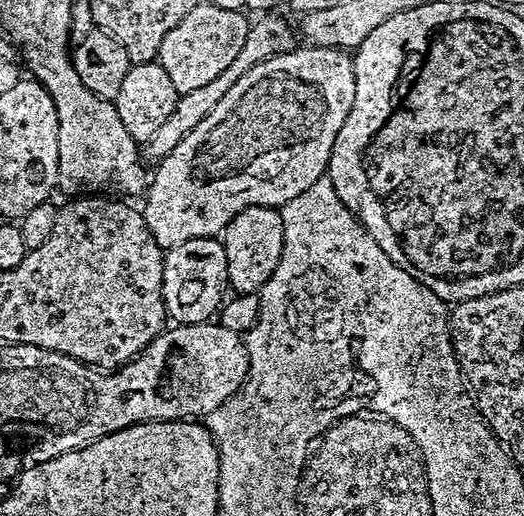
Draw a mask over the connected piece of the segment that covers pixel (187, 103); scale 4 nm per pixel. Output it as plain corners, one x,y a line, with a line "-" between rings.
274,16
261,17
259,19
261,22
253,21
249,25
246,44
242,44
238,56
234,56
230,68
226,68
226,72
222,72
222,76
216,76
210,84
206,84
206,88
196,88
194,92
177,97
174,112
170,112
169,119
162,124
162,128
146,144
146,150
153,160
159,160
170,152
174,152
178,148
178,144
182,144
182,140
186,140
186,136
190,136
190,132
194,132
194,128
203,126
206,116
210,116
210,112
214,112
218,100
222,100
222,96
226,96
226,92
230,92
230,88
234,88
234,84
238,84
238,80
242,80
242,76
246,76
246,72
250,72
250,68
254,68
274,56
289,54
292,50
297,49
298,38
294,30
294,35
292,35
291,28
282,19
270,17

